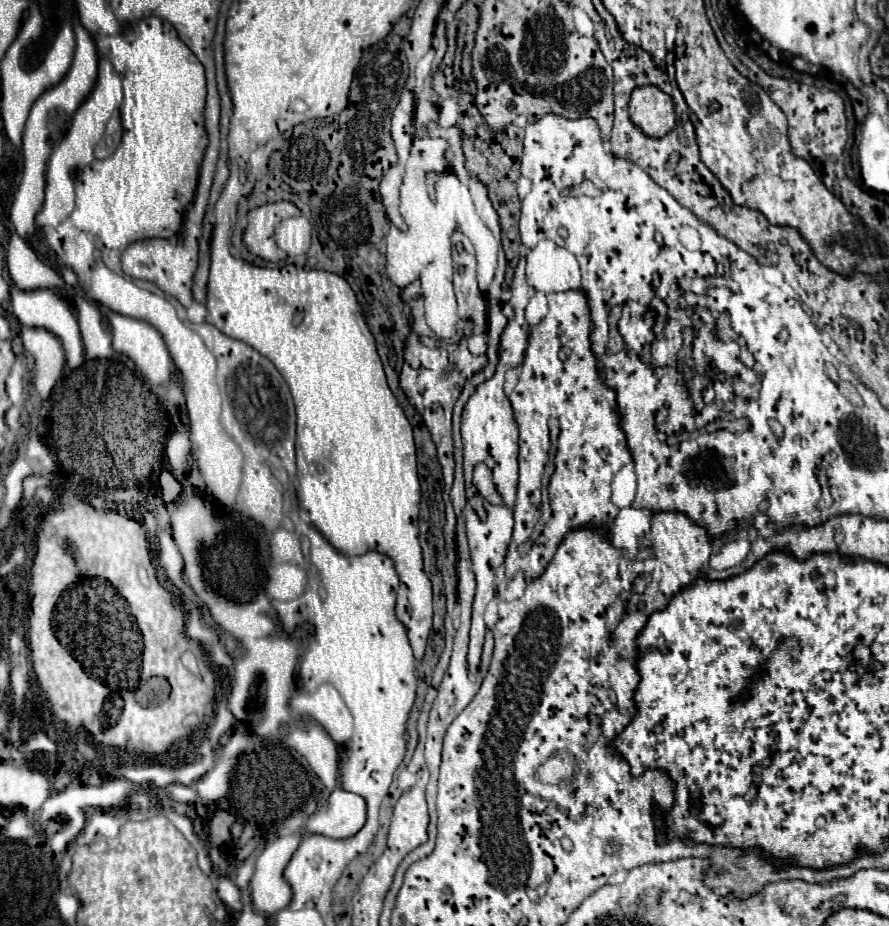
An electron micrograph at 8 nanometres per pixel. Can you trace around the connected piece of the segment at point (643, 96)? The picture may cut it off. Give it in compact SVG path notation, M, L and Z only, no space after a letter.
M640 86L630 98L630 118L648 136L660 138L676 126L674 100L658 86Z

